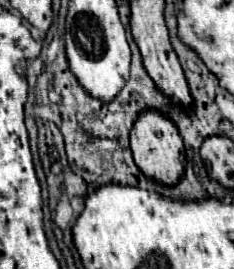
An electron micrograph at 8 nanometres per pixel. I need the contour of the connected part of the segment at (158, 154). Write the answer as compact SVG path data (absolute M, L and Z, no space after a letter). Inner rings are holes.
M144 111L140 113L138 121L134 123L132 131L130 131L130 147L132 147L132 155L136 161L136 167L150 179L154 179L156 183L162 185L176 185L176 181L180 181L180 177L184 175L186 169L186 157L184 157L184 143L178 135L176 125L164 117L158 111Z

